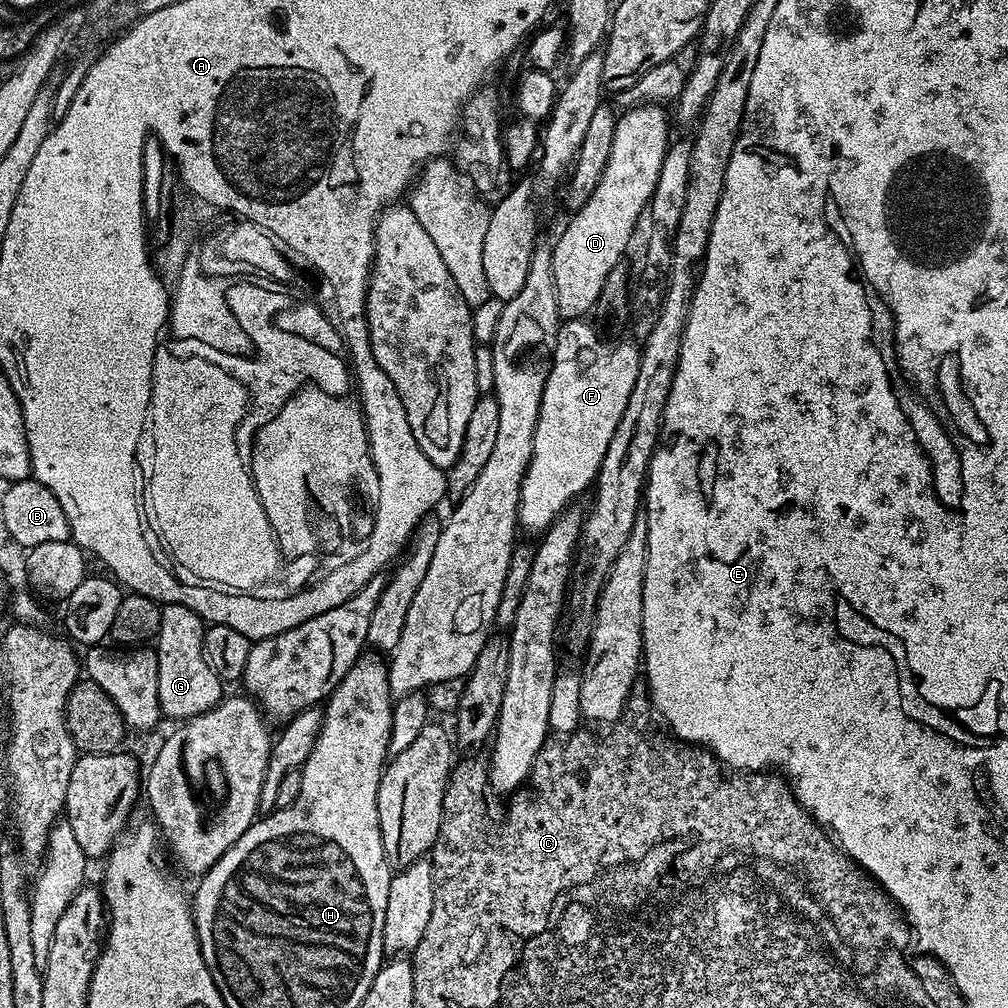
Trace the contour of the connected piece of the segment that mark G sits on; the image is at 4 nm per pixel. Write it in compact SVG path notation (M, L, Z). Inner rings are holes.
M181 604L161 607L161 630L154 639L158 658L158 702L165 717L173 716L183 722L203 712L209 712L225 695L225 685L214 674L204 657L204 630L206 624L199 614Z

